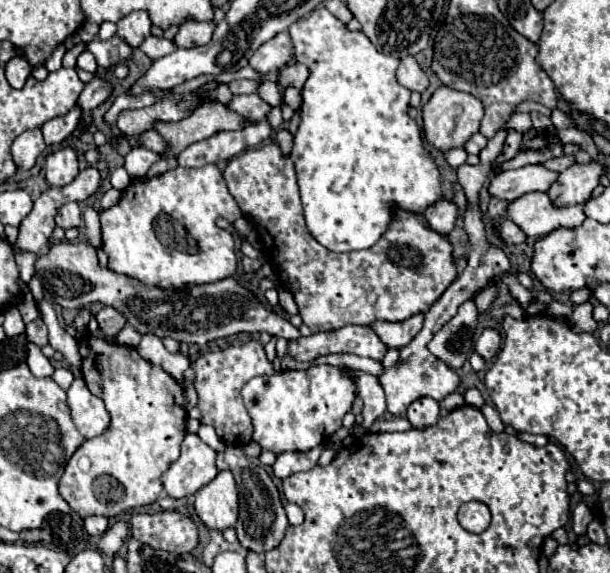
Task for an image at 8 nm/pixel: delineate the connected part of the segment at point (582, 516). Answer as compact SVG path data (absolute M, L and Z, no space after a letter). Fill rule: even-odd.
M583 502L577 504L577 508L573 510L573 516L571 516L571 518L573 518L573 532L575 532L577 536L585 534L585 532L587 532L587 524L593 520L589 508L587 508Z

